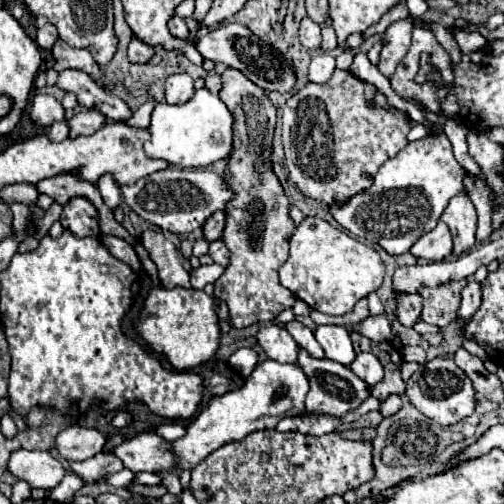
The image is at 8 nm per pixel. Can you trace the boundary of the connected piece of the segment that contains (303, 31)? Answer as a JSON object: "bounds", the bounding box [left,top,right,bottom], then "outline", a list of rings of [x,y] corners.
{"bounds":[299,17,321,49],"outline":[[[305,17],[299,25],[299,39],[301,39],[301,45],[307,49],[321,47],[321,27],[313,23],[309,17]]]}

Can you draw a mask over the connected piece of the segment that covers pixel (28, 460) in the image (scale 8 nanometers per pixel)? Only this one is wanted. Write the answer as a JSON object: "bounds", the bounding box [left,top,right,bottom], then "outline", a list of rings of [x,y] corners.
{"bounds":[9,449,67,491],"outline":[[[29,449],[13,451],[9,459],[9,471],[17,479],[27,481],[31,487],[43,487],[47,491],[59,485],[67,473],[61,461],[53,457],[49,451],[29,451]]]}

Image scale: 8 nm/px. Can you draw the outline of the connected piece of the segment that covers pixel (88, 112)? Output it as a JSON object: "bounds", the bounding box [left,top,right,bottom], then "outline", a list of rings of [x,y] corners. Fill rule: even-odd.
{"bounds":[69,109,105,137],"outline":[[[85,109],[81,113],[75,113],[69,119],[69,125],[71,125],[71,137],[75,137],[75,135],[91,135],[99,127],[105,125],[105,115],[101,115],[101,111],[97,111],[97,109]]]}

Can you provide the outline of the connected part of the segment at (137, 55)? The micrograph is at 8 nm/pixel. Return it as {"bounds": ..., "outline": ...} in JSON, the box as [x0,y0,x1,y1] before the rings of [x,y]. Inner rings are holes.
{"bounds":[129,41,155,63],"outline":[[[133,41],[129,45],[129,61],[131,63],[149,63],[153,55],[155,55],[155,51],[151,45],[145,45],[141,41]]]}

